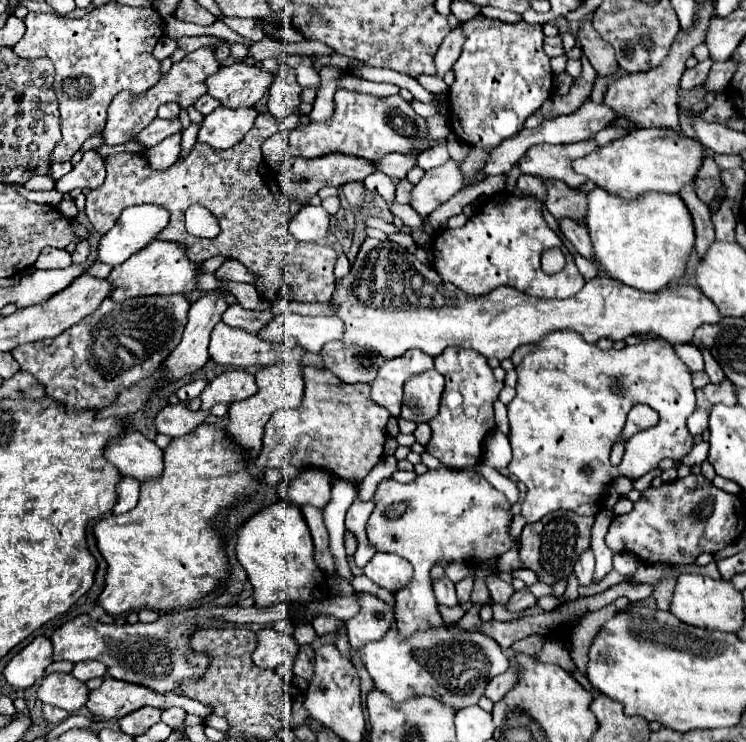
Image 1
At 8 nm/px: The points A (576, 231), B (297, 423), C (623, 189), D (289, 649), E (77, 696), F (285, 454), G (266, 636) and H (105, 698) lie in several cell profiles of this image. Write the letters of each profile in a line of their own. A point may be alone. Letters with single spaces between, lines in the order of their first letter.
A
B F
C
D G
E
H

